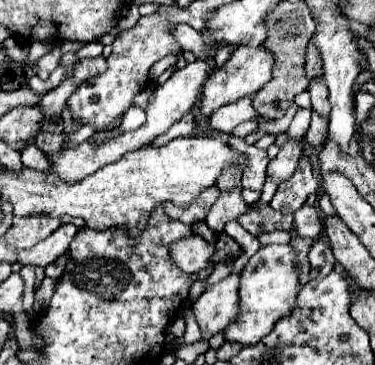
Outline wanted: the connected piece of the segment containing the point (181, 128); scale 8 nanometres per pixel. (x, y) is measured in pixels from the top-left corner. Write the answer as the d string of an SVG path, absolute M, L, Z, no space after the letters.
M188 111L178 123L174 123L166 133L162 133L160 137L156 137L152 143L148 143L150 147L154 147L154 145L164 145L164 143L168 143L168 141L172 141L172 139L176 139L176 137L192 137L194 135L194 127L196 127L196 123L194 123L194 113L192 111Z

